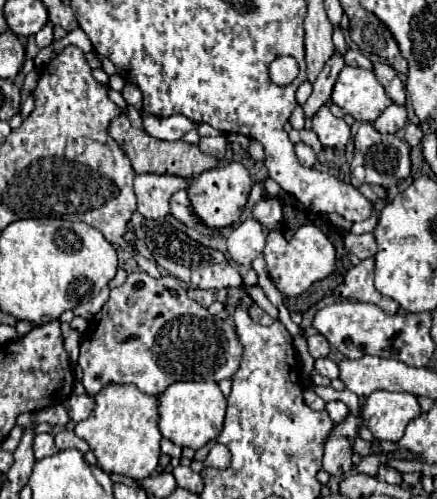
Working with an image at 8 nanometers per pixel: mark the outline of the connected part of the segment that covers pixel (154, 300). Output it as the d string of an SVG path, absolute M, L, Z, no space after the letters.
M134 271L134 273L128 275L128 279L126 279L124 285L120 285L120 287L116 287L116 289L110 291L108 303L100 309L100 313L96 313L96 315L92 317L90 329L86 329L86 333L84 333L84 337L82 337L82 343L80 343L78 365L80 365L80 369L82 369L82 385L84 385L86 393L90 393L90 395L100 393L100 389L104 389L108 383L116 383L116 385L136 385L142 393L158 397L158 395L164 393L166 387L172 385L174 381L216 381L216 383L218 383L218 381L222 381L222 379L230 379L230 377L236 373L236 369L238 369L238 365L240 365L240 359L242 359L242 343L238 341L238 337L236 337L236 333L234 333L234 327L232 327L228 321L218 319L216 315L210 315L208 309L204 309L202 305L198 305L196 301L192 301L192 299L186 295L186 289L182 287L182 283L180 283L176 277L170 275L170 277L154 279L154 277L150 277L148 273L144 273L144 271Z

